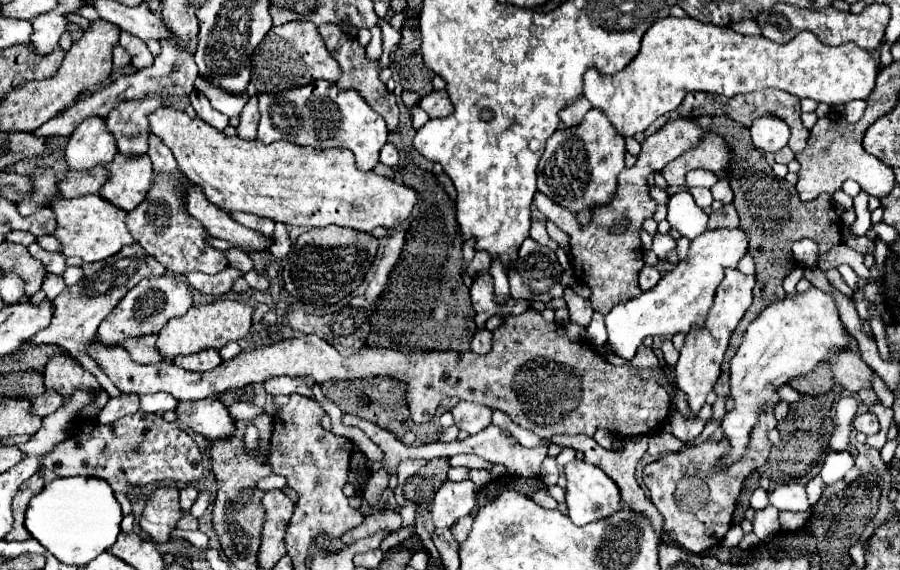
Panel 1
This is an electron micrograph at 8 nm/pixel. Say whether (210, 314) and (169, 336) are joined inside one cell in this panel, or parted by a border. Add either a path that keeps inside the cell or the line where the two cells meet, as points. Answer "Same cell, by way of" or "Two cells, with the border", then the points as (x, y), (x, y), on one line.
Same cell, by way of (194, 323)

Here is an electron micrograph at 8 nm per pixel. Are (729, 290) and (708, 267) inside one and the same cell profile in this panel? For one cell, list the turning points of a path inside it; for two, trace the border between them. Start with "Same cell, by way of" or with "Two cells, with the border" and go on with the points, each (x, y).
Two cells, with the border (686, 334), (691, 334), (695, 329), (703, 330), (706, 317), (713, 305), (716, 291), (725, 277), (725, 270), (727, 268), (738, 268)

